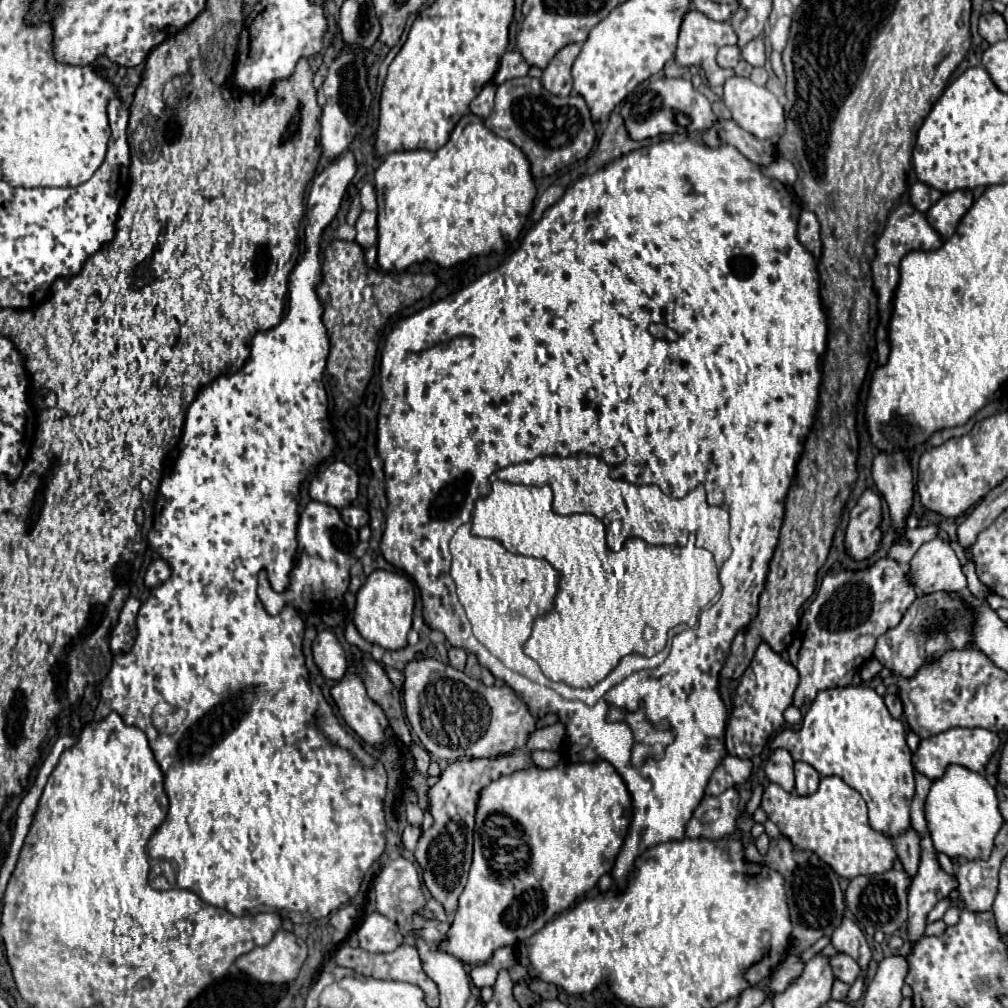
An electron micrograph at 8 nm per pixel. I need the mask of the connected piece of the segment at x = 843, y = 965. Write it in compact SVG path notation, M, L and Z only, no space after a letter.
M838 954L838 956L830 958L830 964L834 968L834 976L838 980L846 982L846 984L854 984L856 978L860 976L860 972L862 972L858 962L852 956L848 956L848 954Z

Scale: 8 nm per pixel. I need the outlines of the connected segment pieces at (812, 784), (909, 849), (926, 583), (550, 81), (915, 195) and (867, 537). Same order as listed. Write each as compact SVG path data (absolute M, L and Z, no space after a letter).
M796 762L794 766L796 772L796 792L800 796L810 796L818 790L820 784L820 774L806 762Z
M908 828L906 832L898 834L894 838L894 848L898 852L898 860L904 864L904 870L914 876L920 862L920 836L914 828Z
M934 538L922 544L910 562L910 580L924 592L962 592L966 576L950 540Z
M568 44L564 46L554 60L546 66L542 74L542 84L548 92L556 96L568 96L572 90L572 64L580 52L582 44Z
M916 182L910 190L910 202L916 208L920 208L920 212L926 212L932 204L936 204L940 200L940 196L942 196L940 190L936 190L932 186L926 186L922 182Z
M864 490L856 506L850 510L850 520L844 536L844 548L852 560L868 560L882 542L882 506L880 496Z

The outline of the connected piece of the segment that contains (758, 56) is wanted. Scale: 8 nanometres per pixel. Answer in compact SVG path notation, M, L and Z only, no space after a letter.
M754 38L742 48L742 58L752 66L764 66L766 62L766 46L762 38Z

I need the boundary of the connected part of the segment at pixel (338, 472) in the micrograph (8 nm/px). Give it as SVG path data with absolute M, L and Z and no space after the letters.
M332 462L310 482L310 496L316 502L342 510L358 496L358 474L344 462Z

